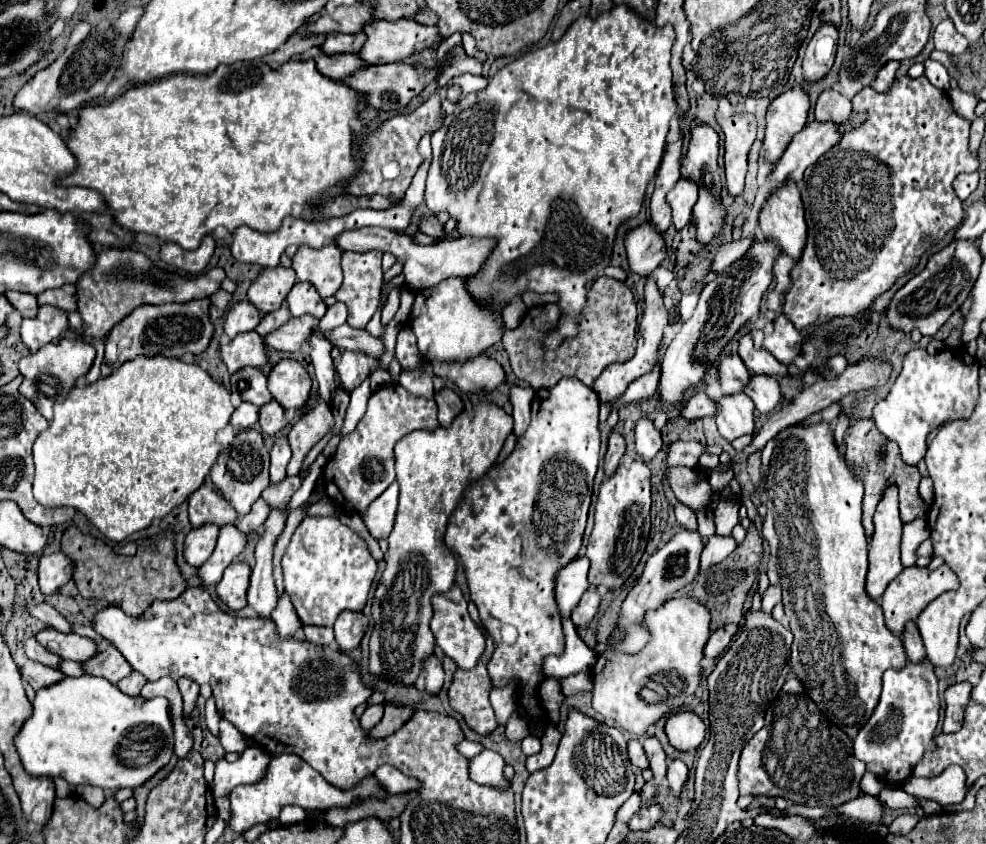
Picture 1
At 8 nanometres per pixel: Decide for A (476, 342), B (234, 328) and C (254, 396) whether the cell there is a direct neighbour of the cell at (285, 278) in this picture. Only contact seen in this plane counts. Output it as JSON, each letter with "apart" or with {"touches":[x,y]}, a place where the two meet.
{"A":"apart","B":{"touches":[255,307]},"C":"apart"}

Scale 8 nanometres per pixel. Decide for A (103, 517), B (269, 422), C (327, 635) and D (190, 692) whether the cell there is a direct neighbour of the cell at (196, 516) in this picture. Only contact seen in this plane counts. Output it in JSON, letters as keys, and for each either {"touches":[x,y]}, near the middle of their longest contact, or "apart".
{"A":{"touches":[194,491]},"B":"apart","C":"apart","D":"apart"}

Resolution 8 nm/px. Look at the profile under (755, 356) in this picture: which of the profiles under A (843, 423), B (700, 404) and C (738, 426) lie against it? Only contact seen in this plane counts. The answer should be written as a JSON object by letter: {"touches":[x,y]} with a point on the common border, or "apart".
{"A":"apart","B":"apart","C":"apart"}

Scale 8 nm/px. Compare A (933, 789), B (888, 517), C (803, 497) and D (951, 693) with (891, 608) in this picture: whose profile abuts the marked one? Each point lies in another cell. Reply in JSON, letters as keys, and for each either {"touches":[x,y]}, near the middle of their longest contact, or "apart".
{"A":"apart","B":{"touches":[889,583]},"C":{"touches":[885,622]},"D":"apart"}

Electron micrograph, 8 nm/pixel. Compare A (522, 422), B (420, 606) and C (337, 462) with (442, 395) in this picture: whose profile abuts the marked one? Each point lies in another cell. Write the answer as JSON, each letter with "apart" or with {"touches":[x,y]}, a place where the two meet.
{"A":"apart","B":{"touches":[452,419]},"C":{"touches":[436,412]}}

